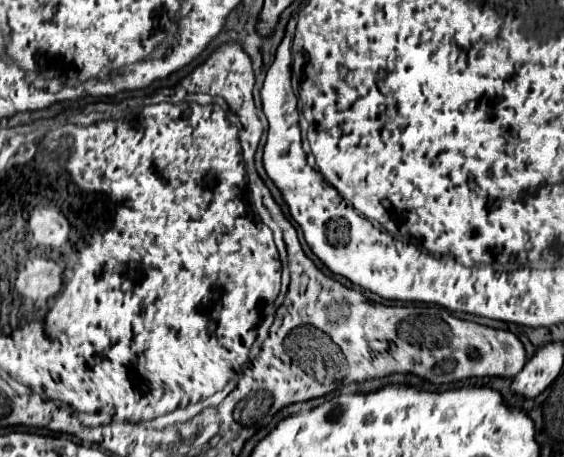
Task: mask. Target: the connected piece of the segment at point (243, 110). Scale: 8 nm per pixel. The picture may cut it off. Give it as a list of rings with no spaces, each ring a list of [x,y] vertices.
[[[237,41],[219,45],[199,67],[195,67],[193,73],[189,73],[177,85],[177,89],[183,89],[187,93],[203,91],[213,97],[221,95],[231,105],[231,109],[241,117],[241,123],[243,123],[243,141],[245,141],[245,151],[247,151],[247,155],[245,155],[247,163],[253,161],[253,155],[257,151],[257,145],[259,145],[259,139],[263,133],[263,125],[257,117],[257,109],[255,109],[255,101],[253,101],[253,85],[255,85],[255,75],[253,75],[251,57],[243,49],[243,45]]]

